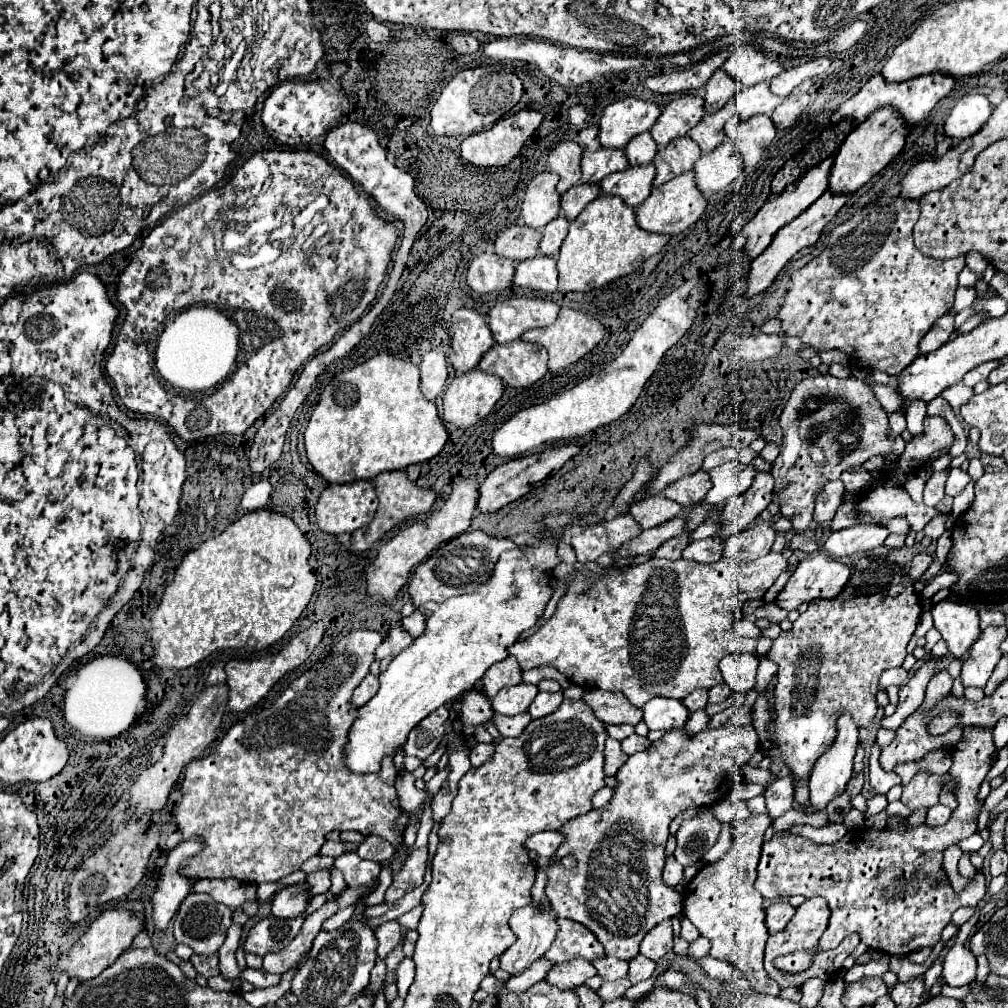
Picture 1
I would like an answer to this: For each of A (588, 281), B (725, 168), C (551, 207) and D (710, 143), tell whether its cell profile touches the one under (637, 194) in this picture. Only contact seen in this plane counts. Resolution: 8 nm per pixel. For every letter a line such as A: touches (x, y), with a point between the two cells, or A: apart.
A: touches (620, 198)
B: apart
C: apart
D: apart

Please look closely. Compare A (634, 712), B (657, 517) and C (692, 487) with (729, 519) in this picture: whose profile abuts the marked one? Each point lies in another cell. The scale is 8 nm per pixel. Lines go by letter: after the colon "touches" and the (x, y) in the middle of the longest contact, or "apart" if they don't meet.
A: apart
B: apart
C: apart

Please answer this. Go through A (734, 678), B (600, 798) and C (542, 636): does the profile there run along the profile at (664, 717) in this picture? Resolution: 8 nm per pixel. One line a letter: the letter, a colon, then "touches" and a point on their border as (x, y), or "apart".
A: apart
B: apart
C: touches (661, 696)

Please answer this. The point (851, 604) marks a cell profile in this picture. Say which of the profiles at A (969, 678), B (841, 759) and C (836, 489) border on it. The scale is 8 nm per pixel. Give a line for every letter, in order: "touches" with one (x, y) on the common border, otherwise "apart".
A: apart
B: touches (834, 739)
C: apart

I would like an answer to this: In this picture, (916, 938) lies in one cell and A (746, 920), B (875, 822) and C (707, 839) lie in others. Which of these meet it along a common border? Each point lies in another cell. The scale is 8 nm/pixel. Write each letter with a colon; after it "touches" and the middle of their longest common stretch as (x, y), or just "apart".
A: touches (756, 873)
B: touches (874, 829)
C: apart

